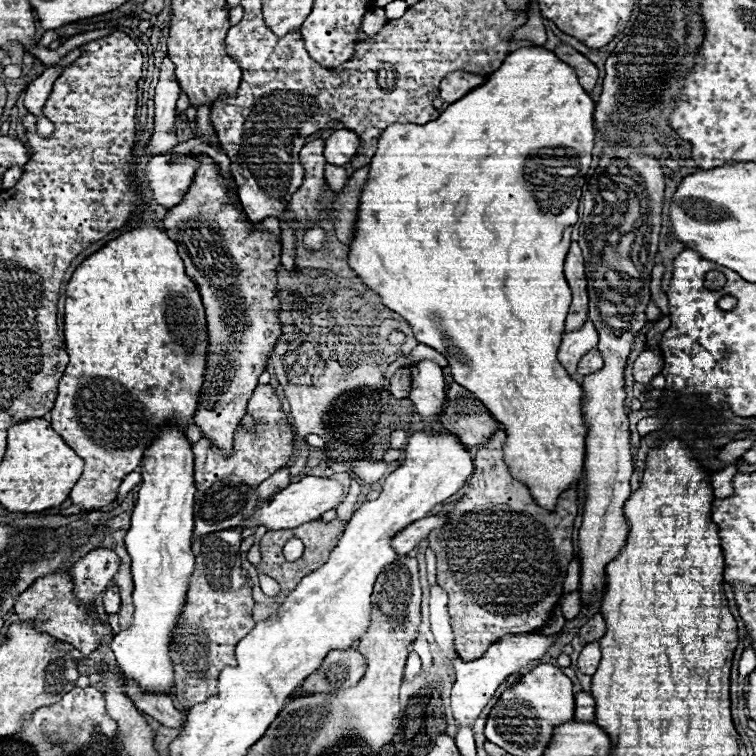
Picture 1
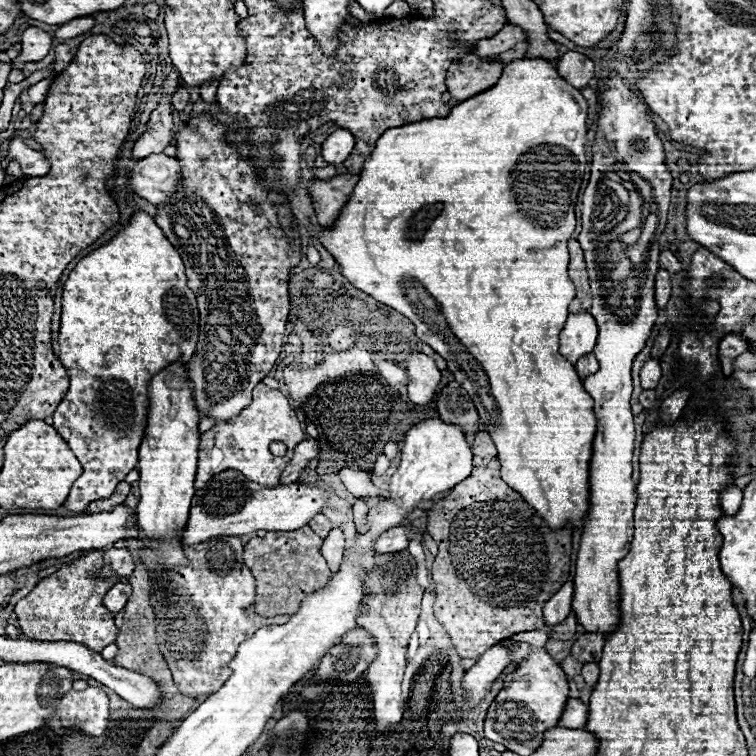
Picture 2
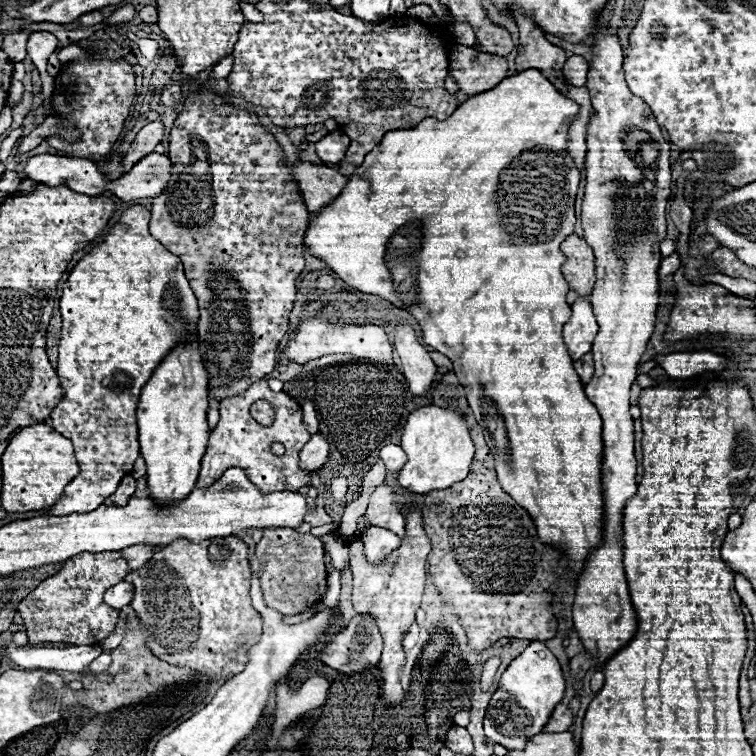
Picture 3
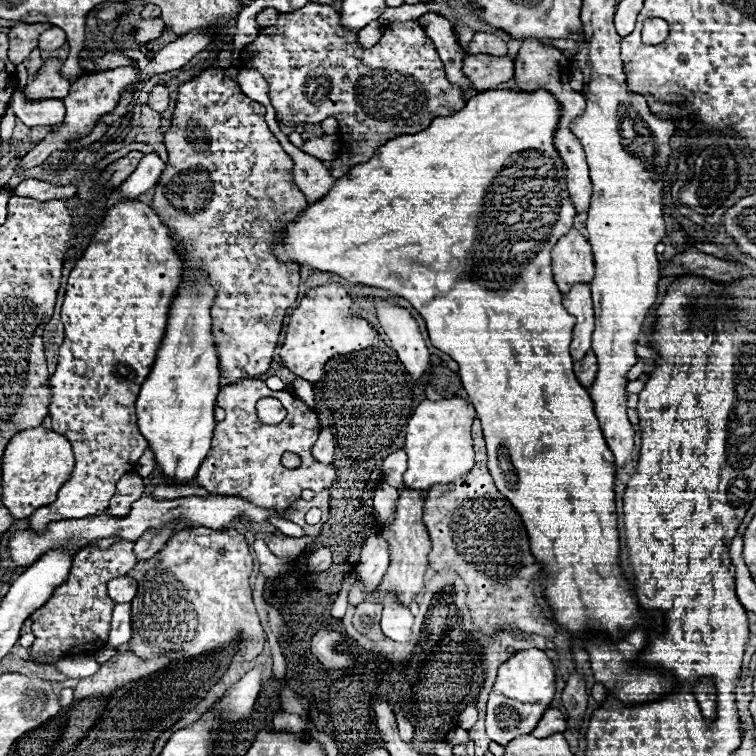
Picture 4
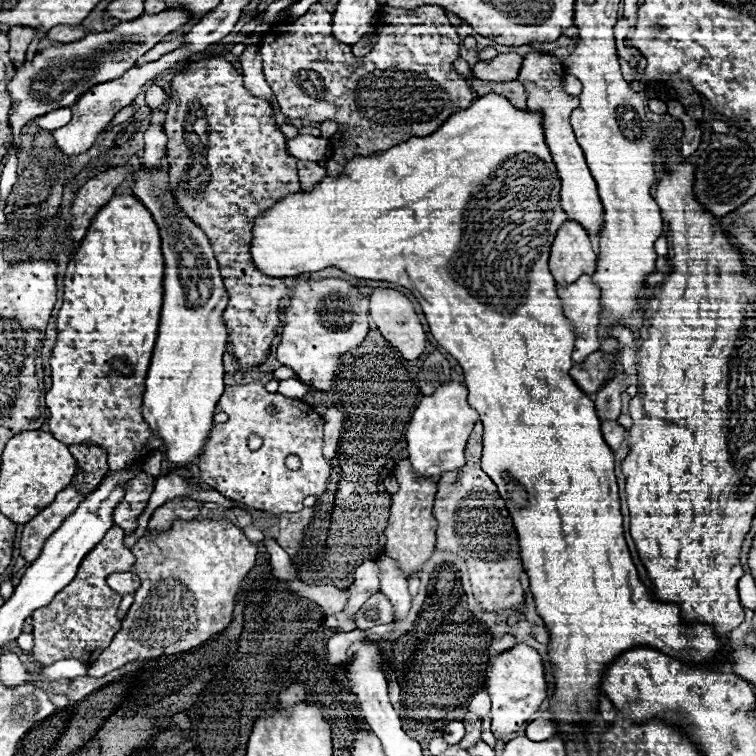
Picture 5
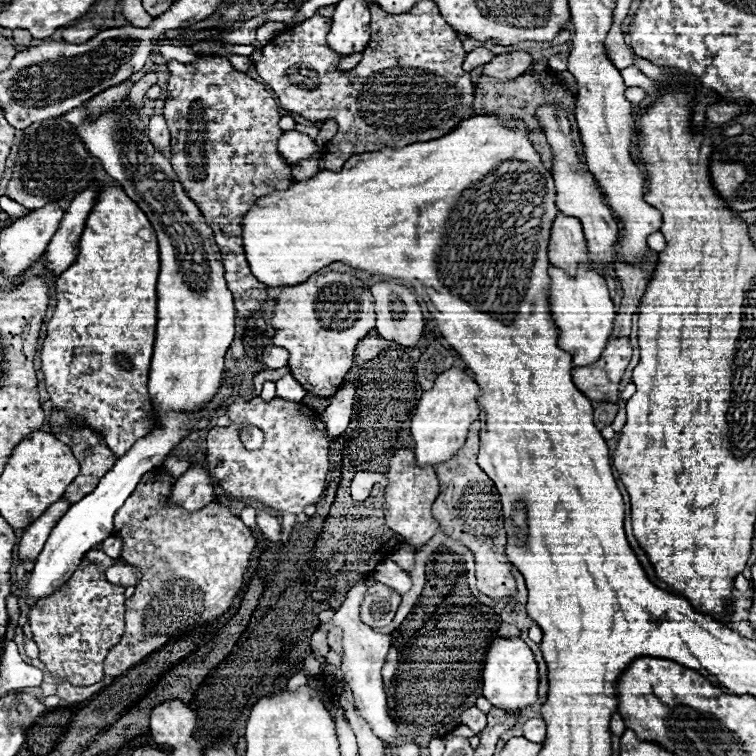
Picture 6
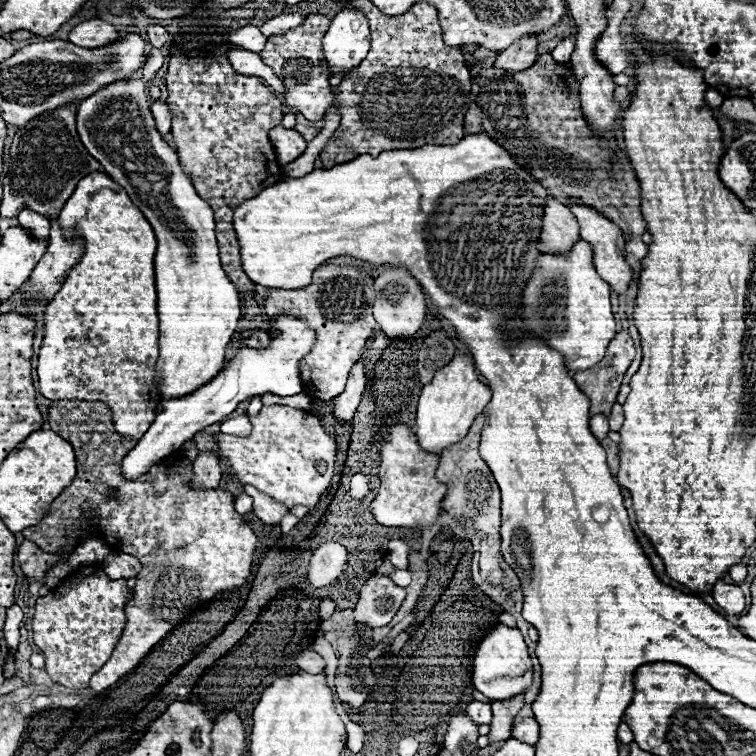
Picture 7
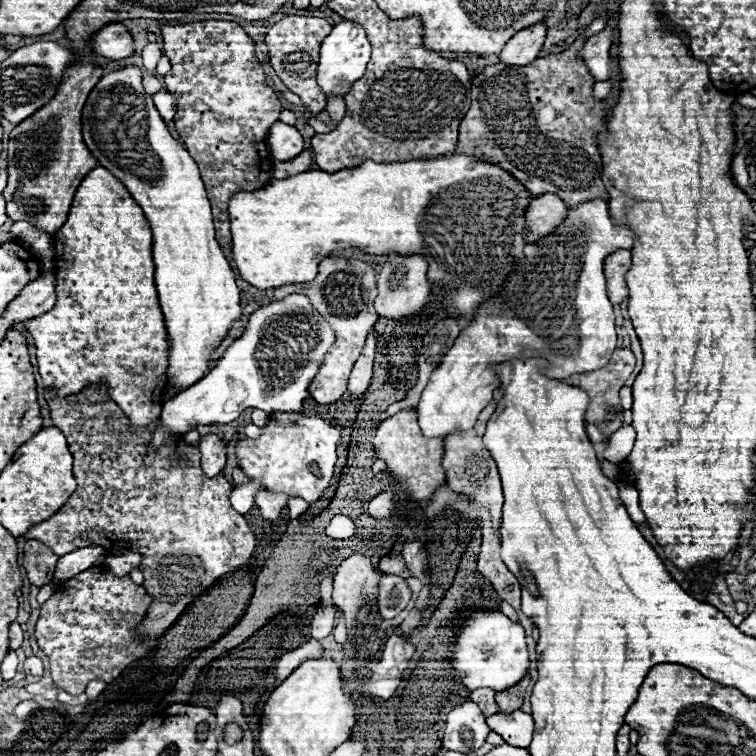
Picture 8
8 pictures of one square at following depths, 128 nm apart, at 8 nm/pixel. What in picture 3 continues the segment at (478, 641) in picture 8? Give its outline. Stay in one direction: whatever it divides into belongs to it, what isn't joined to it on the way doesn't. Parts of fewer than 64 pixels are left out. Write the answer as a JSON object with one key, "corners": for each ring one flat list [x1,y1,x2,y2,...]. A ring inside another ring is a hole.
{"corners":[[532,640,530,646,506,668,498,682,490,706,484,718,484,734,496,744,506,746,508,750,520,750,526,746,528,738,542,732,548,724,556,704,560,704,566,690,566,680,556,656,540,642]]}

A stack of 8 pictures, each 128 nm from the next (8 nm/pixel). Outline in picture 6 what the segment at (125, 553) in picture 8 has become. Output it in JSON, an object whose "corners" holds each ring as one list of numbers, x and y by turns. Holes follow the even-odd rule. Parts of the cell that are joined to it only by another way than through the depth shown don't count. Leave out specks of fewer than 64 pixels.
{"corners":[[116,564,112,568,106,570,106,580,110,584,118,584,118,586,136,586,140,580,140,570,130,566,130,564]]}

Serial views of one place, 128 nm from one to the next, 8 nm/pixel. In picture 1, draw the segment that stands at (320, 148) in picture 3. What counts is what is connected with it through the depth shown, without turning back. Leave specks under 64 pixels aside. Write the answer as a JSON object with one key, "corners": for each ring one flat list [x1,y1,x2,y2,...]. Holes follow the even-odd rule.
{"corners":[[336,130,324,146,324,158,328,164,334,166,344,166,348,164,360,146,360,136,350,132,350,130]]}

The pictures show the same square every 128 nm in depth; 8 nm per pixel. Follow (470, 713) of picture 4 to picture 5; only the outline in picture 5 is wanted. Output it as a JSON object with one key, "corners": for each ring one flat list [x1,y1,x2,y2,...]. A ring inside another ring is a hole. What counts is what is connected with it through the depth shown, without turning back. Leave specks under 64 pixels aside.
{"corners":[[505,634,502,638,492,640,492,644,488,650,490,659,504,650,509,650,516,645,516,640,511,634],[485,685,470,702,470,712,476,716,486,716,490,712,490,696]]}

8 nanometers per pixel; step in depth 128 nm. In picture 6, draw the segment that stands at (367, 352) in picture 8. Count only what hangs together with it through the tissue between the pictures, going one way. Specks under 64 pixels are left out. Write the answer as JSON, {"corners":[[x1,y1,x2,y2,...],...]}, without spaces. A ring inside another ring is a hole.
{"corners":[[344,384,332,398,332,404,322,412,322,422,326,424,330,442,336,440,346,430,352,414,352,404,354,404,354,384]]}

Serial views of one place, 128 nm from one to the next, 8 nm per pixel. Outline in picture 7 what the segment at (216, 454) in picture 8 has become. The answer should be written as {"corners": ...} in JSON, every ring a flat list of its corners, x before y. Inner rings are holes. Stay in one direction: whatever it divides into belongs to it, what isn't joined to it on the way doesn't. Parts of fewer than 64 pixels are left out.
{"corners":[[204,452,194,460,192,490,214,490,220,482,220,460,212,452]]}

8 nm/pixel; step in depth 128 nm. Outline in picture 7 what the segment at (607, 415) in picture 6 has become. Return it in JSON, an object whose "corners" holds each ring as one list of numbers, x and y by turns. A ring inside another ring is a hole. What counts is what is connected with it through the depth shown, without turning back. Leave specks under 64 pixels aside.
{"corners":[[594,414,592,418,590,418,590,430,592,430,592,434,598,438,598,440,604,440,606,438,606,434,608,434,608,418,604,416,604,414]]}

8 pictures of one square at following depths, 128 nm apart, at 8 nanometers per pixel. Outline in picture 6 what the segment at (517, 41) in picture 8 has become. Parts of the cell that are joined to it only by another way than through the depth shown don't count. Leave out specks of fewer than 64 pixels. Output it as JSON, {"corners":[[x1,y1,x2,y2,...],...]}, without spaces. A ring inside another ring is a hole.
{"corners":[[516,50,516,52,494,56,488,64,484,64,482,74,484,76,496,76,500,80,514,80,516,76,522,76,524,72,528,72,530,64,532,64,530,54]]}

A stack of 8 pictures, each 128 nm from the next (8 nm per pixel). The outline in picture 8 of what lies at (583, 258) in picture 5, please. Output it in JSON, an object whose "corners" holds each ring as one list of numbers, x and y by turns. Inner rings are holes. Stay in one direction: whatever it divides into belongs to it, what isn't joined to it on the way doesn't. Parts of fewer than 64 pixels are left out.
{"corners":[[556,194,536,196,526,212,526,228,534,238,550,236,568,216,568,206]]}

